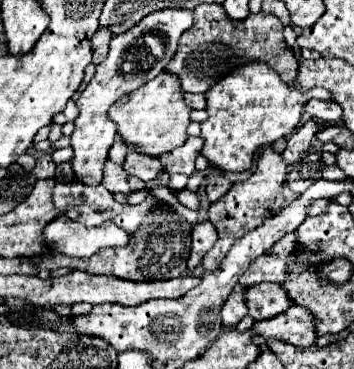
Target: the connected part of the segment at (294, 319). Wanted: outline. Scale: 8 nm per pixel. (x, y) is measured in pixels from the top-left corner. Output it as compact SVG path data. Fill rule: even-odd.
M294 306L282 312L282 316L254 322L252 328L256 332L254 340L258 340L258 344L266 344L270 336L278 336L278 340L286 340L294 346L306 348L306 346L312 346L318 338L314 316L308 308L302 308L302 306Z

